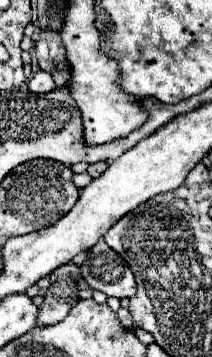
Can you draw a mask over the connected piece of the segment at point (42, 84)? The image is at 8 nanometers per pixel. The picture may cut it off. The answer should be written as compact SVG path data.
M38 71L38 73L30 79L28 89L30 89L32 93L48 93L48 91L52 91L52 89L54 89L54 81L50 79L50 75L48 75L48 73Z

